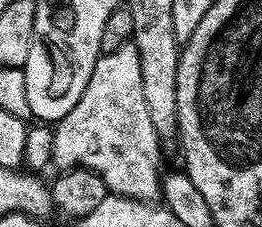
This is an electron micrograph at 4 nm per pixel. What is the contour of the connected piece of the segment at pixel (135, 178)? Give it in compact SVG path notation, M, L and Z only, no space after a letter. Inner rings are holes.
M99 54L96 68L92 68L92 76L88 80L88 88L84 88L84 96L76 100L76 108L68 112L53 127L54 153L53 165L59 171L73 170L75 166L83 166L101 174L107 191L111 195L132 198L136 201L153 203L162 193L162 150L157 132L148 112L147 101L144 100L143 81L140 74L140 56L137 58L109 58L107 54Z

